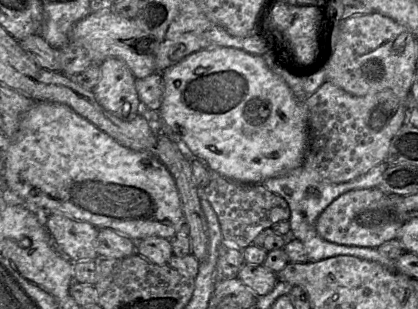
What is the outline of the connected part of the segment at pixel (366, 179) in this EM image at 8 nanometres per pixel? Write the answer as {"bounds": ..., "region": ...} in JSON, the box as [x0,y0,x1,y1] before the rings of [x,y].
{"bounds":[262,162,396,270],"region":[[[387,162],[373,167],[366,174],[349,182],[331,184],[320,181],[312,170],[306,170],[302,166],[297,167],[285,175],[266,179],[262,184],[272,193],[281,196],[290,209],[290,237],[299,240],[305,247],[308,262],[318,262],[327,258],[340,255],[355,256],[361,259],[379,263],[387,270],[396,270],[395,261],[381,255],[376,248],[345,246],[323,240],[316,232],[315,222],[318,216],[340,195],[350,190],[378,187],[381,177],[387,168]]]}

